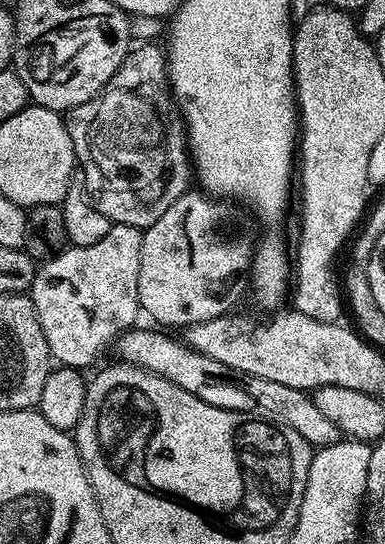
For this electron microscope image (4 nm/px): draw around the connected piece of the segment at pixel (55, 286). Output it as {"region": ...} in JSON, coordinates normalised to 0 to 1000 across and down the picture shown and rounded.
{"region":[[[304,410],[247,450],[169,452],[156,467],[112,478],[96,489],[78,548],[94,570],[99,597],[109,597],[109,612],[119,619],[125,651],[153,673],[229,678],[278,631],[283,636],[301,618],[356,599],[361,586],[353,585],[369,579],[358,546],[358,480],[366,472],[366,419]]]}

